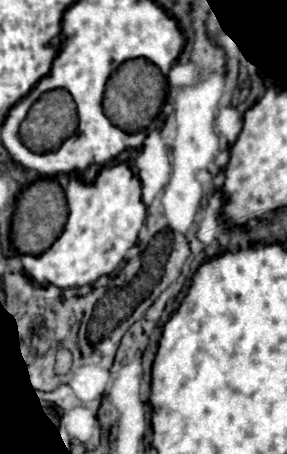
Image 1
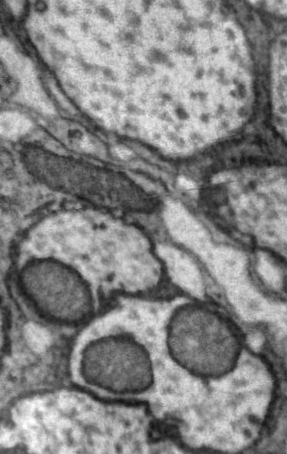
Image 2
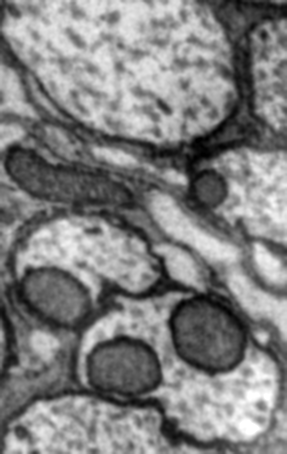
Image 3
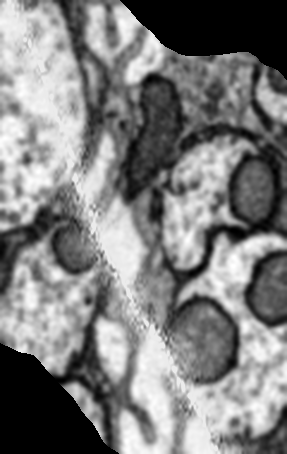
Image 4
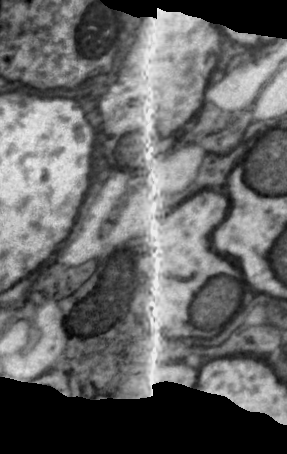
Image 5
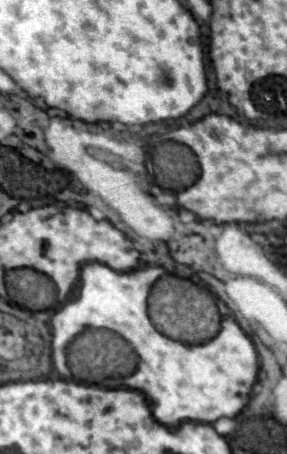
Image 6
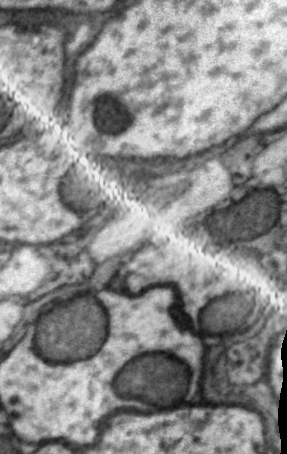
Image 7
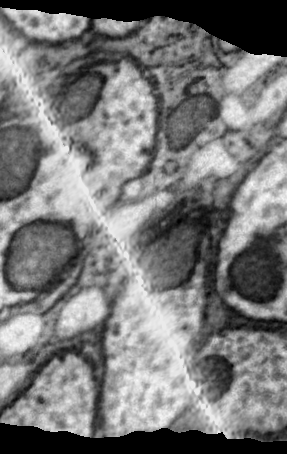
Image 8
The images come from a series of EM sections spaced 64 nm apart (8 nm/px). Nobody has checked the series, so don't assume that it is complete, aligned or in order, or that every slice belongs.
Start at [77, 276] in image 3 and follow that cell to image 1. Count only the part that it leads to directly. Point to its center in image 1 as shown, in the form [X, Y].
[106, 214]

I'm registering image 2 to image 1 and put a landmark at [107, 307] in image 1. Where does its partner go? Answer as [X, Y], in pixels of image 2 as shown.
[70, 179]

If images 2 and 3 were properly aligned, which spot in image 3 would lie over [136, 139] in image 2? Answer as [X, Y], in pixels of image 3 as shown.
[128, 140]

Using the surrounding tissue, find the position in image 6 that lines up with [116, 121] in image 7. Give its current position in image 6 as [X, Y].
[153, 85]

